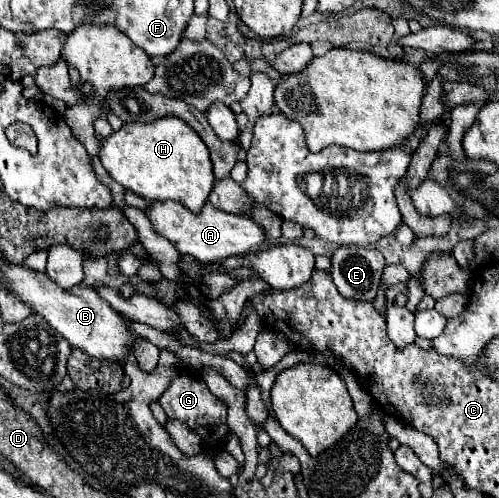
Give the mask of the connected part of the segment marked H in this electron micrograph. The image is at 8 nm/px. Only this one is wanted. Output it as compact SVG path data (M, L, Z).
M159 117L147 125L125 123L101 145L99 157L109 175L127 191L149 201L177 201L193 213L201 211L215 183L205 143L177 117Z

